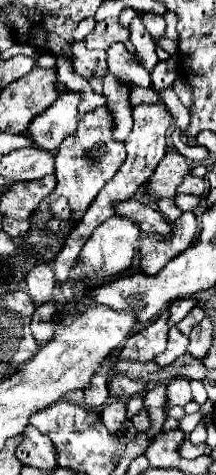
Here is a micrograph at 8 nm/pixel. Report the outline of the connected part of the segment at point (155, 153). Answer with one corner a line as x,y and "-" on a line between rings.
165,104
159,106
135,106
133,108
133,128
129,132
129,136
125,138
125,148
127,148
127,158
123,162
123,166
117,170
117,174
101,188
101,194
97,194
97,198
93,200
93,204
89,206
89,210
85,212
83,220
73,228
73,232
67,236
63,250
57,254
55,258
55,278
57,282
65,282
69,276
71,266
75,264
83,244
89,240
89,236
93,234
93,230
105,222
107,218
113,216
113,202
117,200
129,200
135,196
135,192
149,180
149,176
153,174
155,166
159,164
159,160
165,156
167,152
167,142
165,142
165,134
169,128
175,126
175,120
171,116
171,112
165,108

